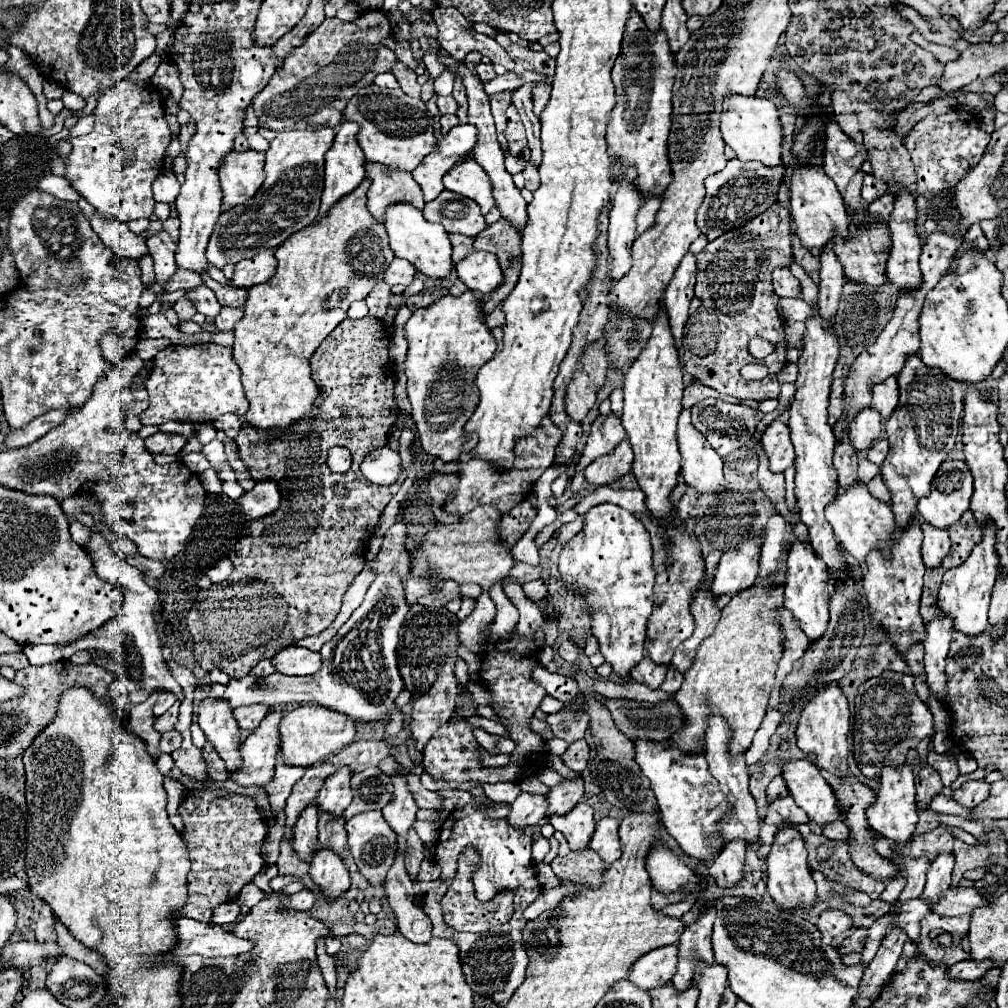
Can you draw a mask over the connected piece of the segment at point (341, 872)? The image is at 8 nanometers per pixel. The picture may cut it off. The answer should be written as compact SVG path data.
M323 847L315 851L309 873L329 899L341 897L349 889L349 883L351 883L345 861L339 855L335 855L335 851L323 849Z

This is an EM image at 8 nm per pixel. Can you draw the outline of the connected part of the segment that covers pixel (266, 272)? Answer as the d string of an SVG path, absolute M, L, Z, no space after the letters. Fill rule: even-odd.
M269 247L269 249L261 249L257 255L253 255L251 259L239 261L235 265L235 277L231 279L231 285L235 287L253 287L259 283L269 281L275 275L277 269L277 259L275 259L275 249L277 247Z

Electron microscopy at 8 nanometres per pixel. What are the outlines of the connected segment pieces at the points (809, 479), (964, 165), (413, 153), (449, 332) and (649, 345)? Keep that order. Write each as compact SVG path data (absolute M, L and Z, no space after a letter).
M813 305L815 313L805 321L805 335L801 343L801 357L797 361L799 377L795 381L797 393L789 407L789 429L791 429L791 441L795 445L795 497L801 521L809 527L809 537L815 553L827 563L827 567L833 569L833 577L841 579L847 563L839 555L837 541L833 537L831 525L827 523L823 509L837 493L837 475L835 467L831 463L833 459L833 447L835 447L835 435L833 429L827 423L827 399L829 399L829 387L833 379L833 369L839 357L839 341L835 335L835 329L827 331L823 327L823 321L819 319L819 307Z
M953 109L945 115L927 115L921 119L905 137L905 147L911 153L917 173L917 195L931 197L941 189L955 187L965 171L979 163L989 141L991 135L985 133L979 127L977 117L965 109Z
M367 85L349 99L347 107L343 109L343 119L359 123L361 131L357 135L357 141L367 161L383 163L391 169L413 171L423 157L427 157L431 151L437 151L433 117L429 115L421 99L405 95L403 89Z
M467 289L459 297L439 297L429 307L413 311L411 319L405 323L405 339L409 343L407 359L405 359L405 377L407 377L407 393L413 405L413 421L421 433L421 447L425 453L439 457L443 461L455 461L463 453L475 447L475 441L463 439L463 425L473 415L479 403L479 389L475 385L477 371L483 363L487 363L495 355L495 339L491 329L485 323L483 301L479 293Z
M659 311L653 319L653 333L647 339L639 359L631 363L631 367L623 373L623 393L625 393L625 407L623 407L623 427L627 431L629 443L633 445L635 461L633 473L641 491L647 497L647 509L653 517L669 517L673 507L669 505L669 493L677 485L681 459L679 447L675 443L677 431L677 417L683 409L683 369L679 361L679 351L675 347L675 339L669 327L669 319L665 311Z

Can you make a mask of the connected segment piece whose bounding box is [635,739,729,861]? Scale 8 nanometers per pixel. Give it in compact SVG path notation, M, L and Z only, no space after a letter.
M647 739L635 741L635 751L635 759L643 775L651 781L651 789L657 797L661 825L687 855L713 861L725 845L725 841L717 835L715 823L725 815L729 805L719 785L715 783L715 777L709 773L705 757L701 753L687 755L677 749L665 749L663 745L653 745Z

